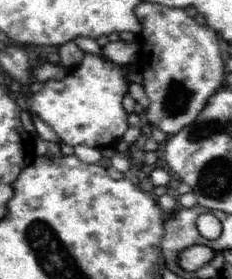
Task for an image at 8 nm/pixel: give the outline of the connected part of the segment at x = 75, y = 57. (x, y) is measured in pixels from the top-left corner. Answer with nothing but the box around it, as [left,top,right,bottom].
[59,42,81,68]

